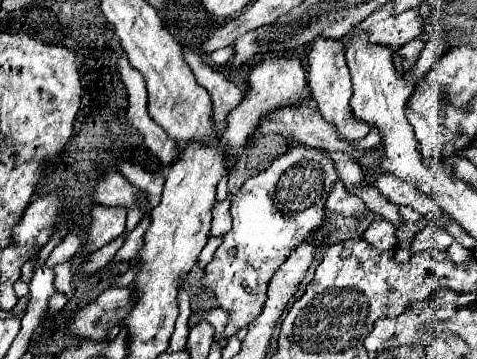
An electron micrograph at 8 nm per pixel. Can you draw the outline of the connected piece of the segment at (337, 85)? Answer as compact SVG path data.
M316 39L308 53L308 85L312 91L312 99L316 101L316 107L320 115L332 123L338 129L340 139L354 141L362 139L370 133L370 125L356 119L350 109L350 97L352 97L352 83L350 83L350 71L344 59L344 47L340 41L328 41L328 39Z

